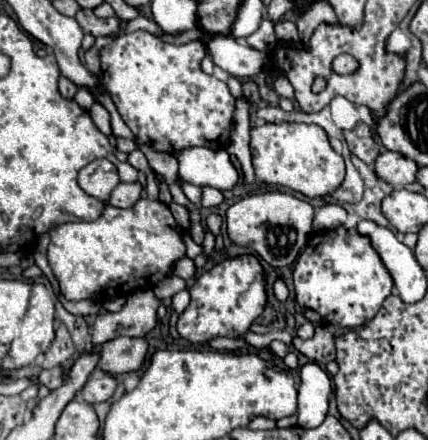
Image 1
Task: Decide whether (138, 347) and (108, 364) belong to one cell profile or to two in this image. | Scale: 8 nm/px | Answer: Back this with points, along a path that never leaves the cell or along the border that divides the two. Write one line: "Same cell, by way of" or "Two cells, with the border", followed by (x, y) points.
Same cell, by way of (127, 360)

